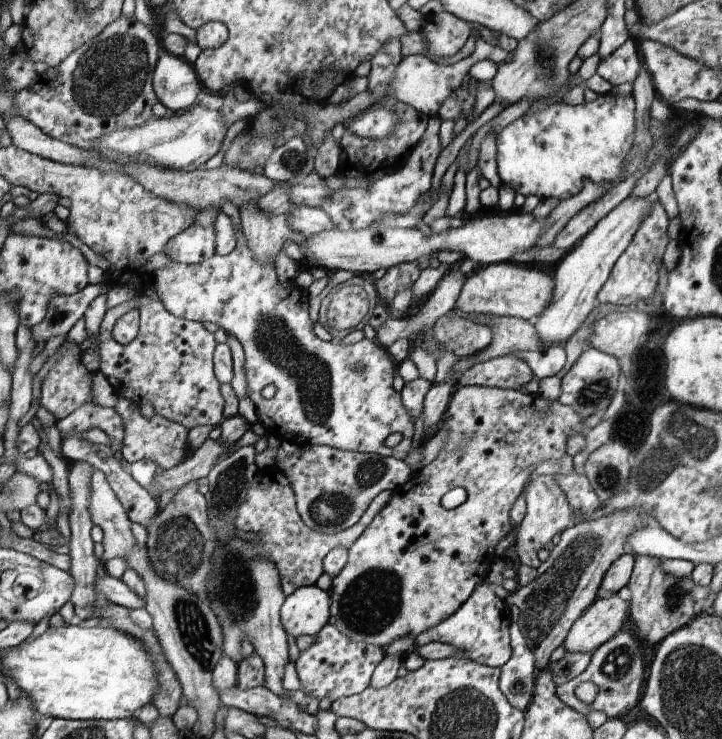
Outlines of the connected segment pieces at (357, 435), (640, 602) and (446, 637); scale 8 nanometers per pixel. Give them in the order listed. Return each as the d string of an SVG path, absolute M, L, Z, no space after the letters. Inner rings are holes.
M242 235L235 240L235 249L227 255L219 255L217 252L212 257L198 264L185 265L182 263L171 262L164 268L158 269L153 273L152 288L164 303L166 310L174 315L191 321L212 322L217 324L227 334L234 335L242 344L246 358L246 380L248 383L248 396L254 402L257 420L265 428L268 435L276 436L281 440L289 440L297 444L302 444L304 448L318 445L326 445L355 453L374 453L383 457L394 457L395 459L405 460L406 455L412 447L412 432L414 432L414 422L410 418L409 410L402 406L401 392L396 392L392 388L392 378L394 378L394 358L388 353L388 350L381 347L374 339L362 339L354 345L345 345L343 343L333 344L330 341L324 342L314 334L314 326L308 318L308 300L304 294L307 289L302 289L294 282L290 284L281 284L276 275L276 269L272 264L258 262L251 253L247 239ZM356 362L362 362L364 368L358 370L354 368Z
M637 555L630 577L628 590L632 592L629 610L629 624L642 637L643 644L648 647L657 645L660 641L686 626L696 617L694 600L688 594L688 589L694 586L691 576L676 578L665 574L660 568L659 559Z
M488 582L478 585L475 592L446 620L428 629L425 633L414 638L415 646L425 645L431 642L441 642L456 648L465 659L482 663L489 667L501 667L509 661L513 648L510 648L510 608L500 600Z

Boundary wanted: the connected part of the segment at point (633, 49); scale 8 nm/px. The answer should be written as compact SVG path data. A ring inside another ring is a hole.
M628 37L608 58L596 63L597 73L612 87L624 82L632 84L638 76L641 63L638 41Z

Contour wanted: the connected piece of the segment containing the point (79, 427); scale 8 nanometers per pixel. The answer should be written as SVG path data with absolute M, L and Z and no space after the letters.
M86 403L77 408L70 416L56 422L60 438L82 433L84 430L99 428L112 440L120 444L117 454L121 452L123 436L125 433L123 418L113 408L102 407L98 403Z

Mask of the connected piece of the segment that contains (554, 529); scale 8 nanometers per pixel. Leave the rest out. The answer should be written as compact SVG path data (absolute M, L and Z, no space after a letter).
M540 475L530 481L524 500L526 500L526 513L522 522L517 524L516 546L521 564L528 564L537 569L541 564L538 559L538 550L549 548L562 531L578 524L580 520L577 518L576 510L569 505L555 475Z

